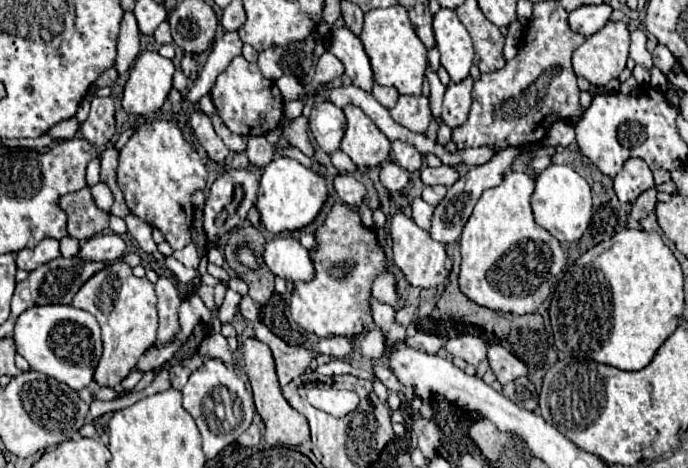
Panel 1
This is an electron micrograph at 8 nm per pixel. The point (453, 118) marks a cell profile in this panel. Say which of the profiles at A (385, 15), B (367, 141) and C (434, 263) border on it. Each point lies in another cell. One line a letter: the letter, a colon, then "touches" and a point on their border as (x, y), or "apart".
A: apart
B: apart
C: apart

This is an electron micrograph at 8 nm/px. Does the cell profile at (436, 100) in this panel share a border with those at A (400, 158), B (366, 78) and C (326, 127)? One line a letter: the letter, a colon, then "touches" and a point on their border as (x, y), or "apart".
A: apart
B: apart
C: apart

